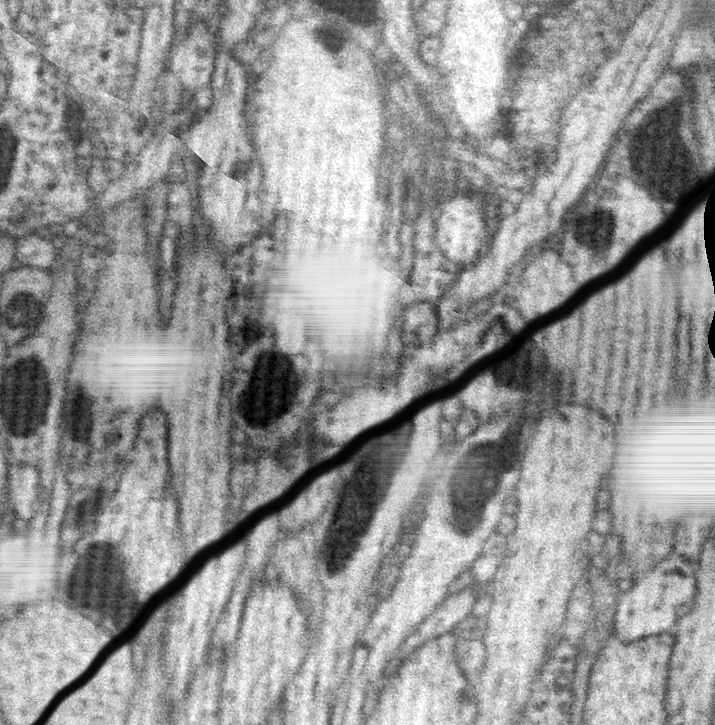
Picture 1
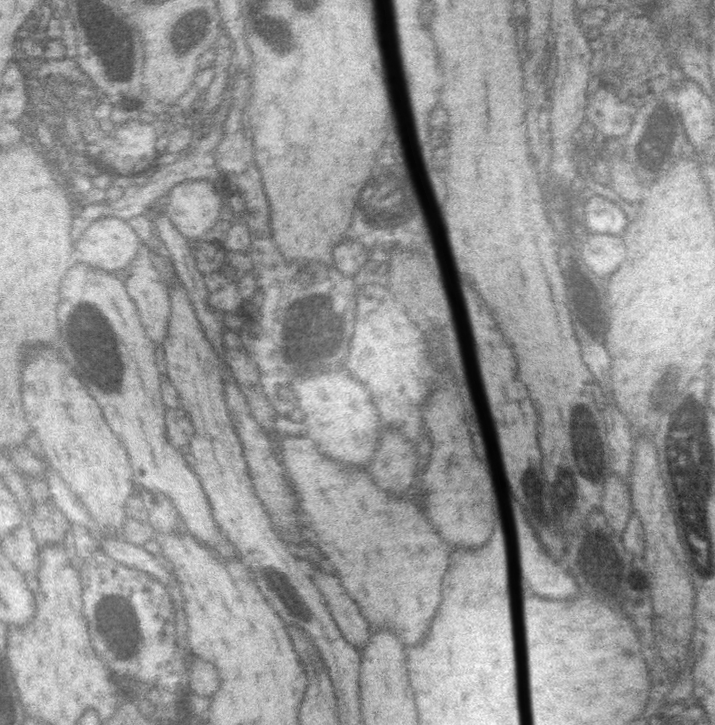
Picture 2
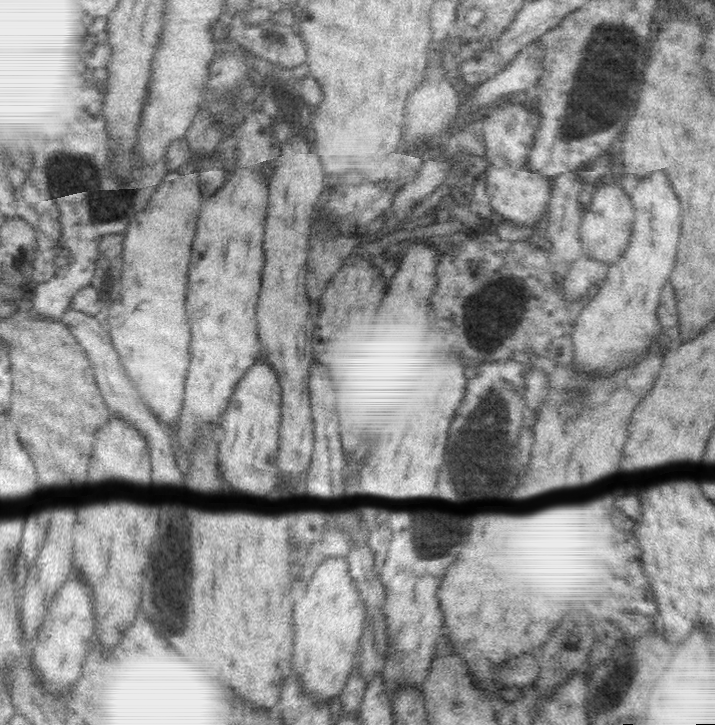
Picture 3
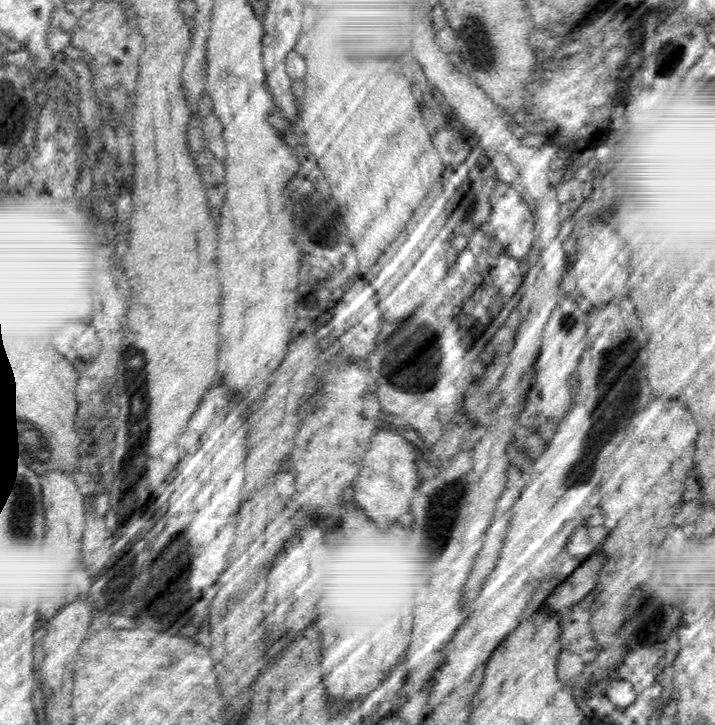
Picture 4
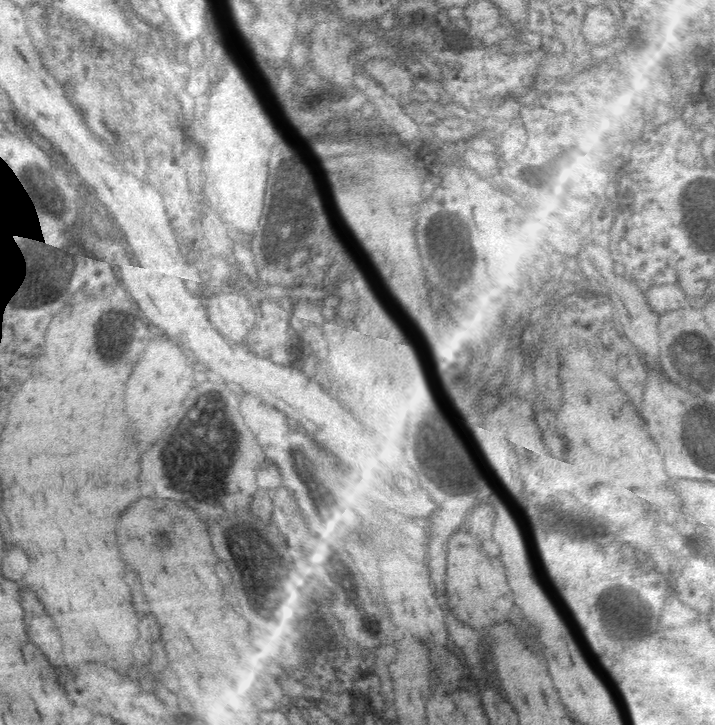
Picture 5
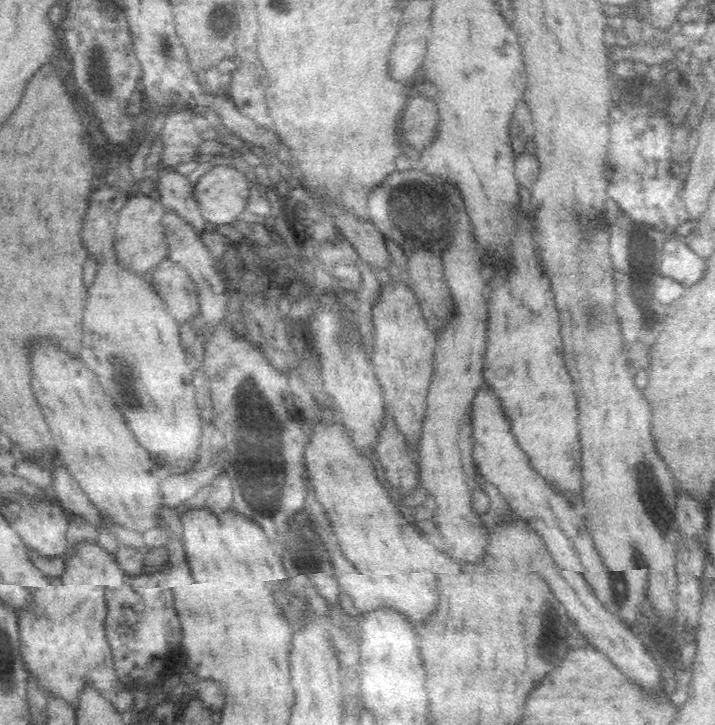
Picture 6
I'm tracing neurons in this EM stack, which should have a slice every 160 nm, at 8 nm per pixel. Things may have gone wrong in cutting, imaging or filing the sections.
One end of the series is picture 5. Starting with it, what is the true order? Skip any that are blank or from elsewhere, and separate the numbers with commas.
5, 1, 4, 2, 6, 3

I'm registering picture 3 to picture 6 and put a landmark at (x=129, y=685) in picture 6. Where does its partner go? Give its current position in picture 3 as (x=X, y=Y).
(x=643, y=664)

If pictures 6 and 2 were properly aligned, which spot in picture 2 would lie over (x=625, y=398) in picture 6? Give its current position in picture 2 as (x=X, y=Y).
(x=569, y=374)

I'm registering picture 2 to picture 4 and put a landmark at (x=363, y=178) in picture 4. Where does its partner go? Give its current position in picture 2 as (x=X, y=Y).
(x=340, y=165)

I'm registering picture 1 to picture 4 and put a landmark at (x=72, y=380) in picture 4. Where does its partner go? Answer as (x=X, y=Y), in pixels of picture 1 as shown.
(x=13, y=329)

